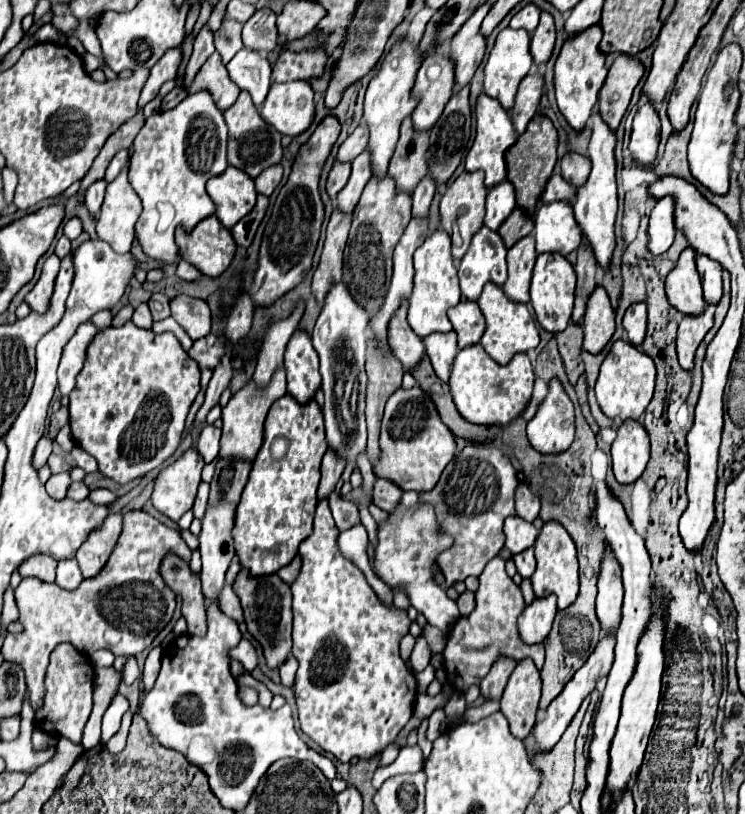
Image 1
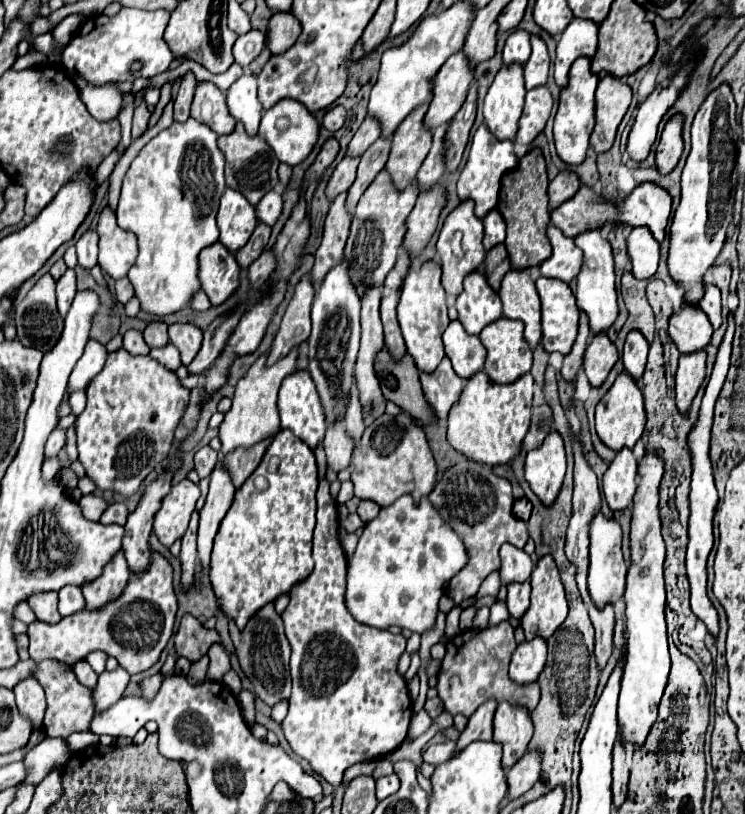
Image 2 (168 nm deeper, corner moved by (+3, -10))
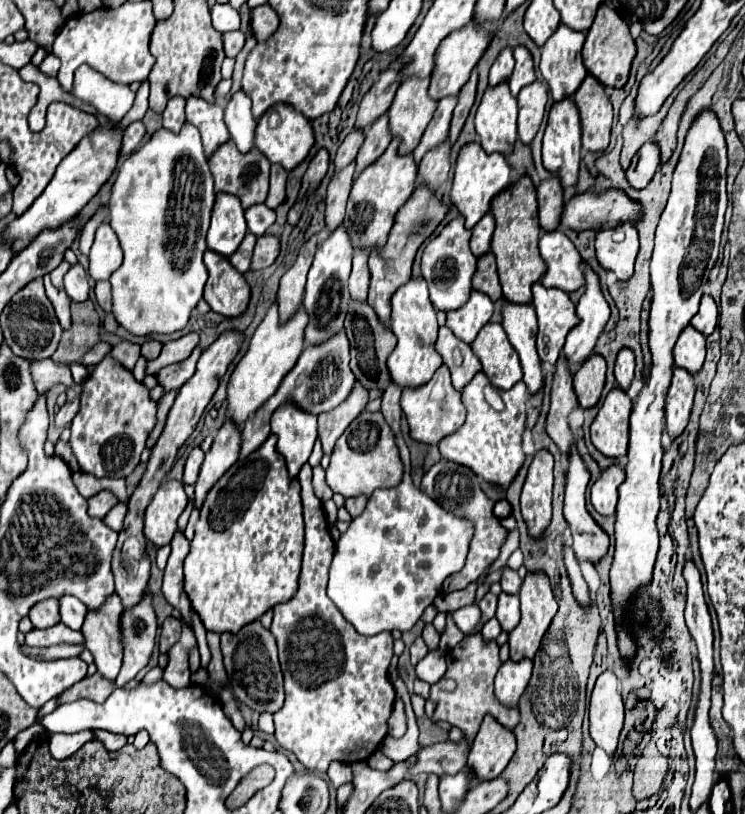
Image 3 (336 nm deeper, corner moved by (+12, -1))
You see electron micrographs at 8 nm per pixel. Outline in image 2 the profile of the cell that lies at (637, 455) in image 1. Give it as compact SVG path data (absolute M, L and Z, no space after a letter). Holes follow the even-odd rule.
M622 448L616 458L610 462L602 478L602 492L612 510L624 510L632 506L634 492L638 488L636 474L638 462L632 456L630 448Z

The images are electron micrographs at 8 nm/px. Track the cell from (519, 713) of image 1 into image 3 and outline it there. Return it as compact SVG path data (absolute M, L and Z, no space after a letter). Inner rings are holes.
M491 715L481 723L481 729L473 741L467 767L479 781L497 779L515 753L515 737L509 729L501 727Z

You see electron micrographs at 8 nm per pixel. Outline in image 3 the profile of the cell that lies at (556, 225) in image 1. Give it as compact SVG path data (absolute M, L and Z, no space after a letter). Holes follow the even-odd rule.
M557 229L543 233L539 239L539 251L547 263L547 273L541 279L543 287L555 287L565 293L573 293L585 285L581 257L563 231Z

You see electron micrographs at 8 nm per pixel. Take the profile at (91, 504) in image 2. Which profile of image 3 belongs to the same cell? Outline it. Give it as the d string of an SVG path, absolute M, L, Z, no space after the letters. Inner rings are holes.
M101 491L89 499L89 515L97 519L105 519L105 515L119 503L119 499L111 491Z

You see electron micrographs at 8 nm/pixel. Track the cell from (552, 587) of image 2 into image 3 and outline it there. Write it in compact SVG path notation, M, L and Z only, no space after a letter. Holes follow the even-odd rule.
M527 573L527 577L523 579L521 591L519 591L519 599L521 599L521 621L519 625L509 633L509 649L511 649L511 661L521 661L521 659L533 659L541 639L545 635L545 631L551 625L551 619L557 613L557 601L553 597L549 579L545 575L537 575L537 573Z

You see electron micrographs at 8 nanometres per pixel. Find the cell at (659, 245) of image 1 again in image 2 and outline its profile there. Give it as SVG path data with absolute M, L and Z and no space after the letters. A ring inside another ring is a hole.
M634 228L628 238L628 254L632 258L632 274L636 278L652 278L660 262L660 242L650 236L648 228Z

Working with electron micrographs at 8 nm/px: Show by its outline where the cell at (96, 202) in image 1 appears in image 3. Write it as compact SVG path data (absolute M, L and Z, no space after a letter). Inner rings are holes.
M75 265L67 271L65 275L65 291L71 301L83 303L89 299L89 283L87 283L87 273L81 265Z

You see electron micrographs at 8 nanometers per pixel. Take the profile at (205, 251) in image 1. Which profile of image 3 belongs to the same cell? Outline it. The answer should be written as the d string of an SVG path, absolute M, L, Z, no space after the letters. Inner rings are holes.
M213 251L205 253L205 267L209 271L209 281L203 299L209 307L229 319L243 315L251 299L251 287L245 277L237 273L229 259Z

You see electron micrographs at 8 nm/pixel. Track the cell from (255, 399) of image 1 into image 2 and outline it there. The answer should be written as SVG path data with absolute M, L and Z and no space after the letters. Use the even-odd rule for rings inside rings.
M294 348L288 356L280 358L272 366L266 366L266 356L268 354L262 354L252 364L248 374L244 378L240 378L240 382L236 384L232 408L224 414L224 420L220 424L218 438L222 442L222 450L220 450L222 454L230 454L234 448L250 448L250 446L274 436L280 430L280 416L278 416L278 408L276 408L276 398L278 398L278 390L280 390L282 380L296 370L298 350Z

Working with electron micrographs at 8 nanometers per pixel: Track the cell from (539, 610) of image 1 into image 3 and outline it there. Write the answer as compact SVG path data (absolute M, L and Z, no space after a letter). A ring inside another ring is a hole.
M523 659L519 663L507 661L499 667L495 677L495 697L505 707L517 707L519 697L523 695L527 681L531 677L533 663L529 659Z

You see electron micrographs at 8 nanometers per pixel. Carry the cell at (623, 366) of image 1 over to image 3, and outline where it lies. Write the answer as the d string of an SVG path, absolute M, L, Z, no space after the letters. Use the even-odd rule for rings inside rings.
M619 387L611 389L591 425L591 441L605 457L623 457L629 443L631 399Z

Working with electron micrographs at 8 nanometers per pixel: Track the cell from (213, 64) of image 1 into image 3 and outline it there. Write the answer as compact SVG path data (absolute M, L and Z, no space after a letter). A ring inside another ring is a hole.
M189 97L187 99L187 121L193 123L203 141L203 151L207 159L223 145L227 143L229 131L223 123L223 107L221 105L211 105L199 97Z

